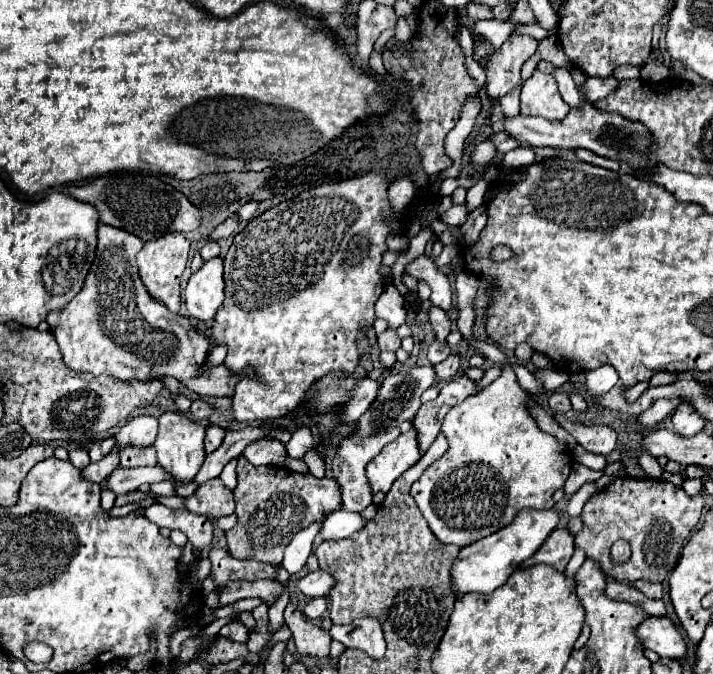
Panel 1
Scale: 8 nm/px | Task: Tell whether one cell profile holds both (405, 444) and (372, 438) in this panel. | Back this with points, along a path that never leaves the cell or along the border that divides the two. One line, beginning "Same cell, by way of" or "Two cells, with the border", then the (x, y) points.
Two cells, with the border (366, 465), (376, 455), (379, 455), (380, 451), (388, 443), (392, 443), (394, 439), (397, 439), (397, 436), (400, 436), (401, 433)

